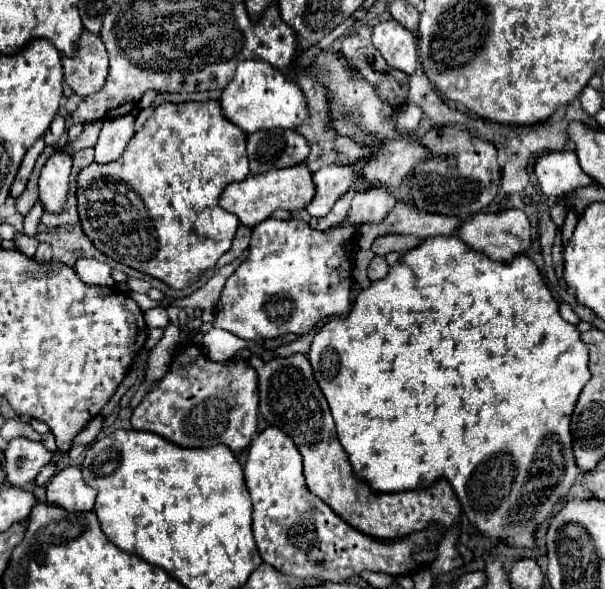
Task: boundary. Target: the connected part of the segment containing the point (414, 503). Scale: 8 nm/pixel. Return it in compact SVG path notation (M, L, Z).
M295 353L291 357L275 357L271 361L263 361L261 357L253 355L249 357L249 363L259 375L259 411L269 425L279 427L293 439L299 453L303 455L309 491L325 501L343 521L375 539L403 537L411 531L425 529L433 521L449 529L459 521L461 505L445 479L439 479L427 489L377 493L353 473L349 457L337 439L329 405L315 381L307 355Z

